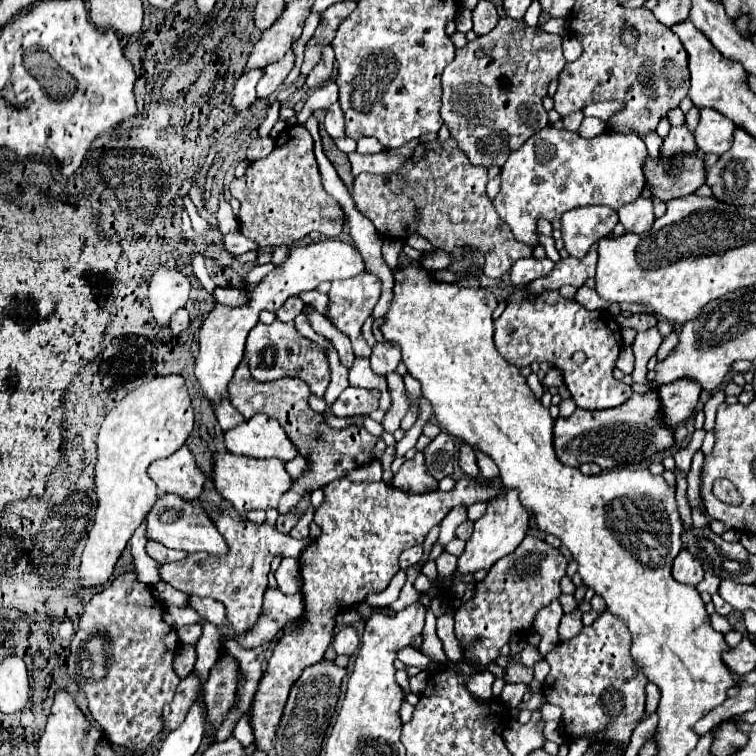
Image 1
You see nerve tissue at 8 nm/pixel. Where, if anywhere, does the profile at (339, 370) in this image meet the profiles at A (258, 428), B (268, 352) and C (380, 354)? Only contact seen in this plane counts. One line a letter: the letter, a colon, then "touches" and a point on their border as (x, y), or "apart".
A: apart
B: touches (330, 374)
C: apart

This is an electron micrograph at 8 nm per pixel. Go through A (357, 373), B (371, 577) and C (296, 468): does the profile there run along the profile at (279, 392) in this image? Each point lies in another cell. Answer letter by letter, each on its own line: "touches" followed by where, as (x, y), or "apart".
A: apart
B: touches (332, 480)
C: touches (307, 462)

